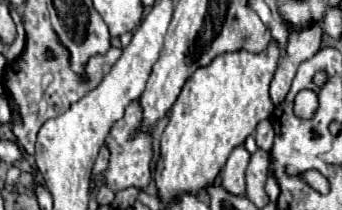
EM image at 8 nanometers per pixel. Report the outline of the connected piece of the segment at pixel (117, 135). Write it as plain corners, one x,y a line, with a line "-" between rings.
135,99
125,109
123,119
119,119
111,127
111,131
105,139
105,147
111,153
105,175
107,175
107,187
113,191
121,191
127,187
145,189
151,183
151,159
153,159
151,139
153,137
151,137
151,131
141,131
141,123
143,123
143,109
141,109
141,103

